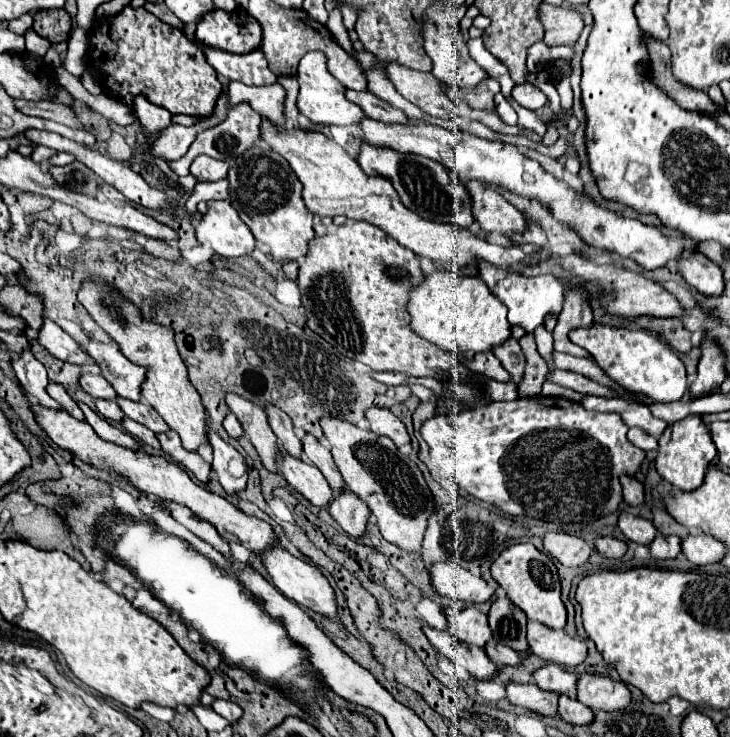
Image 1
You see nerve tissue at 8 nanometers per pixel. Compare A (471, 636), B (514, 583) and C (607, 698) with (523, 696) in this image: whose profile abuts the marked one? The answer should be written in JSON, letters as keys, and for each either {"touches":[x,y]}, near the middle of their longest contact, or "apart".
{"A":"apart","B":"apart","C":"apart"}

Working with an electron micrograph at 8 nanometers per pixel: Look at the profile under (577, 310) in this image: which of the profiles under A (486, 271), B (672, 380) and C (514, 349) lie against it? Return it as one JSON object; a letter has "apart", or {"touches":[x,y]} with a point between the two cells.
{"A":{"touches":[563,301]},"B":{"touches":[576,343]},"C":"apart"}

